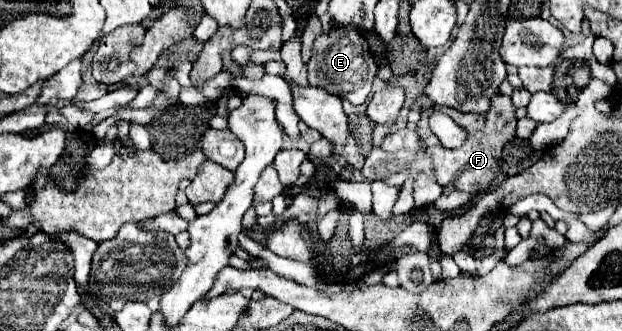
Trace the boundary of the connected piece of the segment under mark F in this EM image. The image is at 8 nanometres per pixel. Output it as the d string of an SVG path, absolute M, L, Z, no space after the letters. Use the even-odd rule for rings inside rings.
M495 94L495 98L491 98L491 110L487 110L487 114L459 114L459 110L451 110L447 106L435 106L439 110L443 110L445 114L449 114L459 126L469 130L469 138L461 148L445 148L439 138L431 132L429 128L429 110L421 112L421 120L417 124L417 132L421 136L421 140L427 144L429 154L433 156L433 164L435 164L435 174L437 174L437 182L493 182L493 178L499 174L501 168L501 148L515 138L515 106L511 102L509 96L503 94ZM447 170L455 170L455 174L451 176Z

